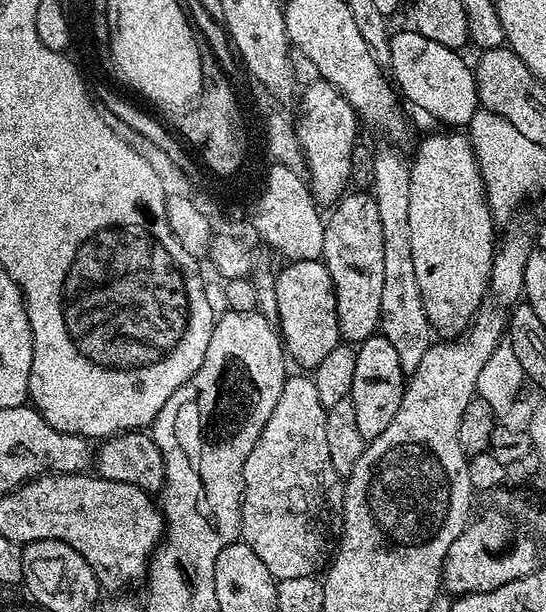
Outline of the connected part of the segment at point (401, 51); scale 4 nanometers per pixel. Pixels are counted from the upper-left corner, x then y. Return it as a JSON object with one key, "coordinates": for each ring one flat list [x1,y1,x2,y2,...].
{"coordinates":[[413,28,395,31,388,45,390,74,403,97,405,95,414,105,452,128,465,127,473,119,480,108,475,71,459,51,439,45]]}

